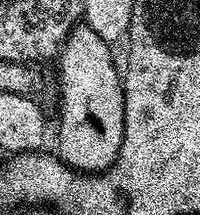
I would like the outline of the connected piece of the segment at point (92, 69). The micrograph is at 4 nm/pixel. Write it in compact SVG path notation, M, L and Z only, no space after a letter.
M85 22L78 23L65 40L59 53L61 60L61 121L57 124L56 155L75 172L96 174L108 170L119 154L125 125L125 86L123 72L113 61L110 41L104 40L88 27Z

